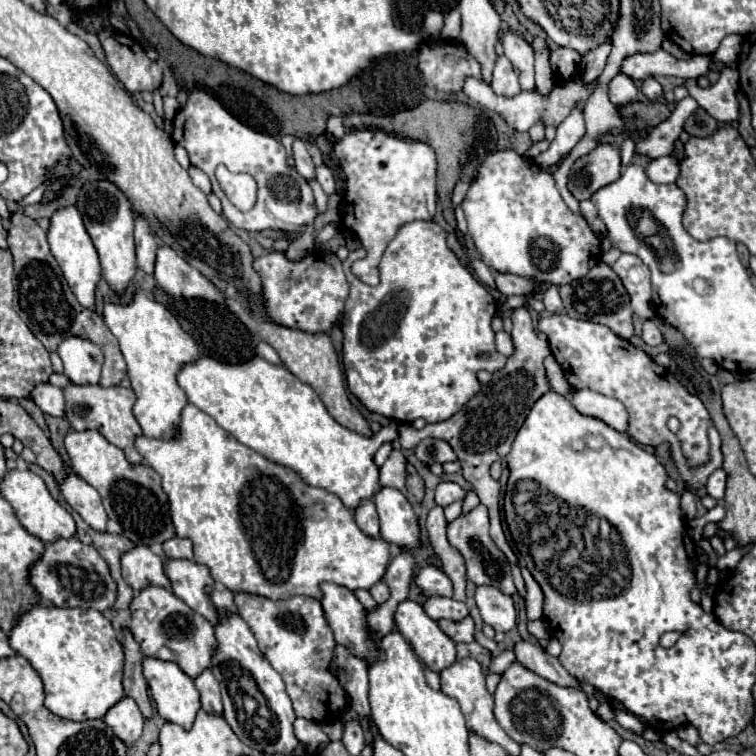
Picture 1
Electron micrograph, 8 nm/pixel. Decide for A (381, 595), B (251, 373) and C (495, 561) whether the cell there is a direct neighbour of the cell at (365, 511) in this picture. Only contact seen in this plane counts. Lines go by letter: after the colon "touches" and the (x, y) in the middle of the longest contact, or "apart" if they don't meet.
A: apart
B: touches (361, 501)
C: apart

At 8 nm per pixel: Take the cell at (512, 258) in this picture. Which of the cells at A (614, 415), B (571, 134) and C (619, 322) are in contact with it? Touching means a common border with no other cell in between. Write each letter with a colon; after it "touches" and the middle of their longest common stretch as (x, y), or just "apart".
A: apart
B: touches (540, 166)
C: touches (582, 276)

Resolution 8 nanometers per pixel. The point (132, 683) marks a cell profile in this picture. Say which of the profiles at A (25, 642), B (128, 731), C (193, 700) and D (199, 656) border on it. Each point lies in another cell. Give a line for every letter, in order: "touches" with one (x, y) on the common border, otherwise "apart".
A: touches (123, 664)
B: touches (137, 705)
C: touches (147, 683)
D: touches (135, 641)

